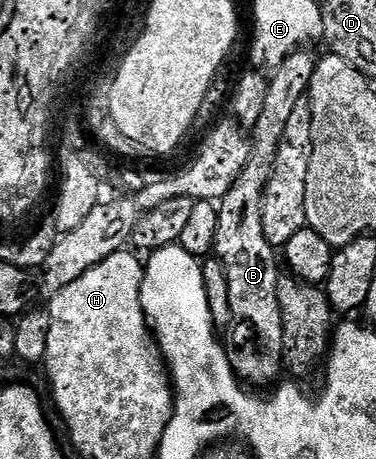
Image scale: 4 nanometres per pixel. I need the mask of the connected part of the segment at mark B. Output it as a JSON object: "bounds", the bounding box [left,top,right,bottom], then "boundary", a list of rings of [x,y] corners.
{"bounds":[213,47,320,386],"boundary":[[[310,47],[298,49],[284,58],[269,74],[264,108],[252,128],[254,137],[250,141],[247,163],[240,171],[235,185],[217,206],[219,225],[216,227],[213,252],[228,279],[229,324],[234,325],[234,331],[226,345],[226,356],[229,357],[235,374],[251,386],[273,386],[279,380],[278,372],[284,369],[280,299],[276,299],[280,261],[279,258],[278,261],[274,258],[275,246],[270,245],[264,235],[262,196],[274,173],[274,160],[284,137],[284,127],[288,127],[288,119],[292,116],[296,103],[303,101],[309,94],[312,75],[320,60],[319,54],[314,54],[312,50]]]}

